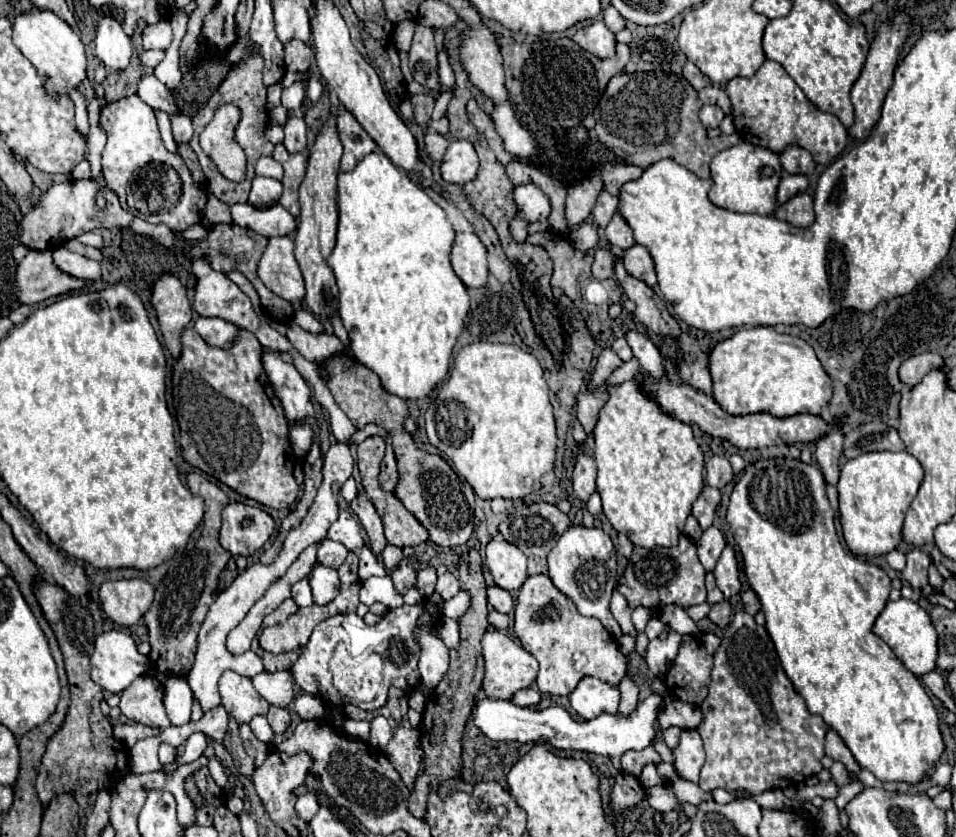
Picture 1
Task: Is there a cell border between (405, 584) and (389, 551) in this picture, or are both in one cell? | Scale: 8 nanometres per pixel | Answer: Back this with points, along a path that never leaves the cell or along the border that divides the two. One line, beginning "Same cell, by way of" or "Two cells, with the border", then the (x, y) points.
Two cells, with the border (389, 575), (401, 564), (401, 561), (405, 560)

